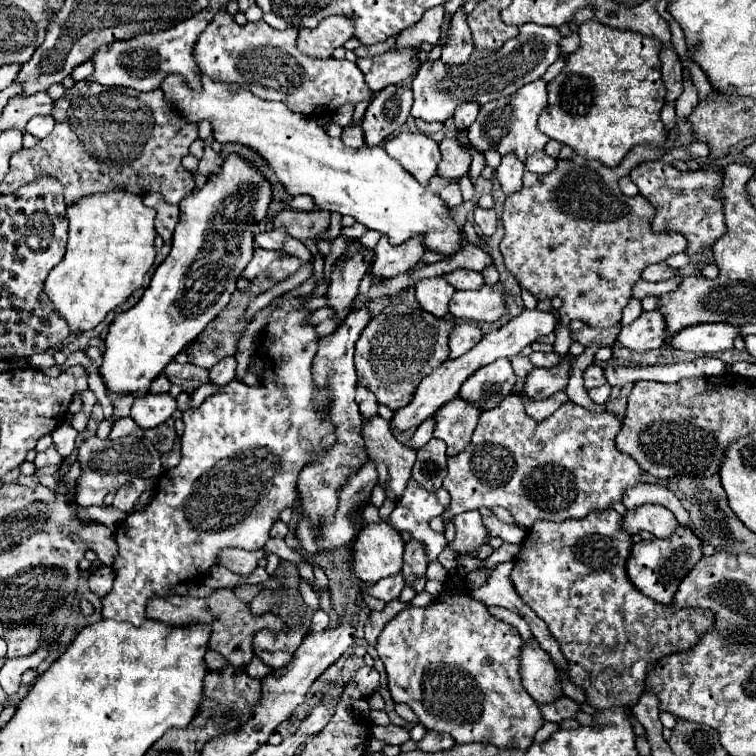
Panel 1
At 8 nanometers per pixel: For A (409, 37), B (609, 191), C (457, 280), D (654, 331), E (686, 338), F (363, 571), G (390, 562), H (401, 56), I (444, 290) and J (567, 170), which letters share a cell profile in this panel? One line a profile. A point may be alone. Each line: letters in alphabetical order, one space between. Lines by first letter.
A
B J
C
D
E
F G
H
I

